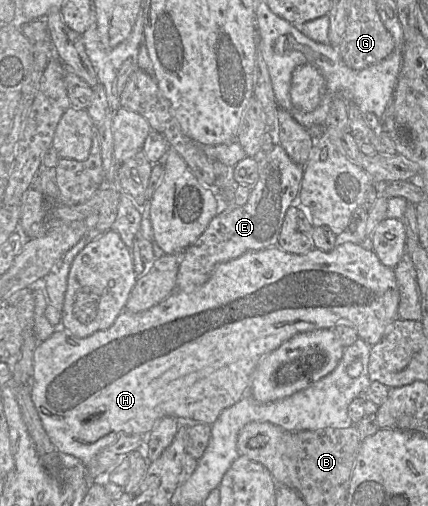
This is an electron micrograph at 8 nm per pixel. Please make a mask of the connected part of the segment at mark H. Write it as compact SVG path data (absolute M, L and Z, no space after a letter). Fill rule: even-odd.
M345 242L325 252L313 248L303 255L284 251L279 246L260 251L252 251L222 263L216 267L209 280L192 292L175 291L164 301L139 313L123 311L106 330L78 338L61 327L45 341L39 342L33 355L33 376L30 389L31 400L49 439L57 450L78 459L83 465L89 464L105 447L113 444L123 435L146 436L160 419L166 416L177 417L182 421L212 425L220 413L250 394L251 379L259 361L269 352L278 348L293 336L318 329L333 329L344 323L355 327L358 337L368 345L377 344L389 324L398 319L400 294L394 268L383 265L373 250L365 250L359 243Z

